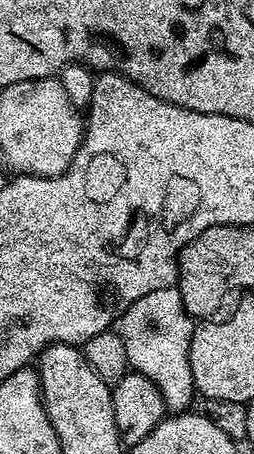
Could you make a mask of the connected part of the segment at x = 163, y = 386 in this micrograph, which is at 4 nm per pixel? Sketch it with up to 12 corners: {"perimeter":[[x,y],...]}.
{"perimeter":[[177,287],[144,294],[120,321],[131,369],[167,409],[196,400],[195,321]]}

